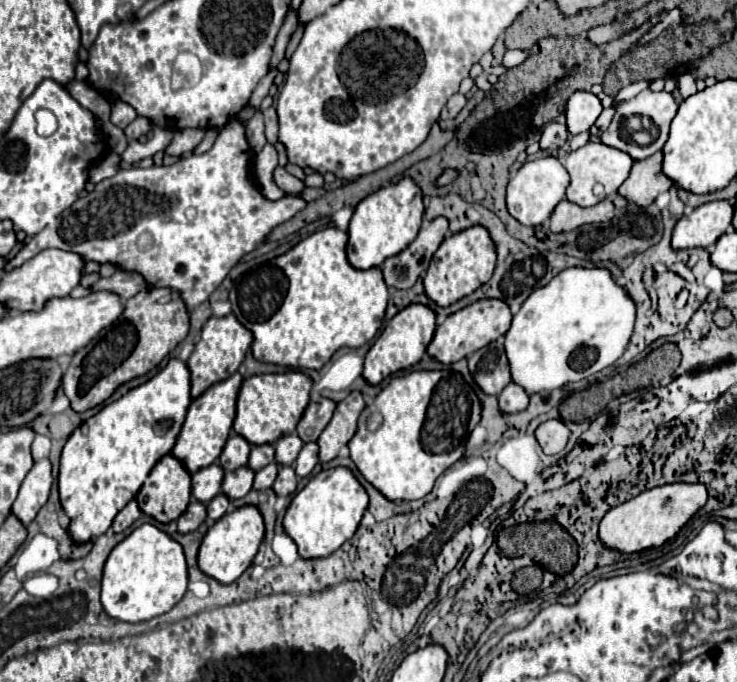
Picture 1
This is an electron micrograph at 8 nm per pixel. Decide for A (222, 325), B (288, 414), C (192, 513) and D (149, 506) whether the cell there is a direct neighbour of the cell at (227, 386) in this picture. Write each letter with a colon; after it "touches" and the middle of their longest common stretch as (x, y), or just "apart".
A: touches (214, 384)
B: touches (235, 406)
C: apart
D: touches (181, 463)

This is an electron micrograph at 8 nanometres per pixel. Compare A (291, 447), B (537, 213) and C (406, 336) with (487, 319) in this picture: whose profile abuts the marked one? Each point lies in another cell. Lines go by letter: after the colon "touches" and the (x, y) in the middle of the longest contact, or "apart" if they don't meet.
A: apart
B: apart
C: touches (430, 339)

